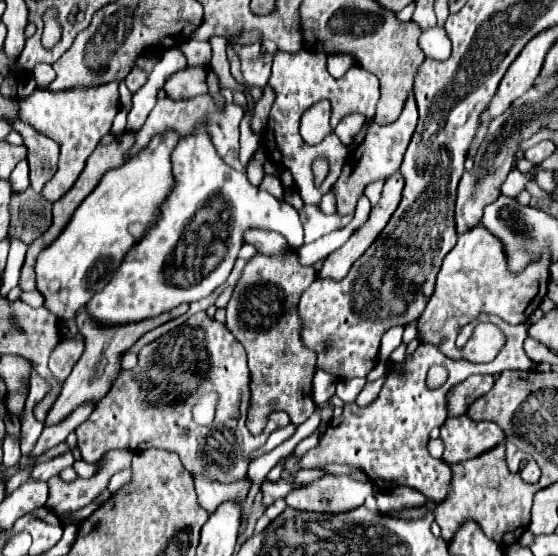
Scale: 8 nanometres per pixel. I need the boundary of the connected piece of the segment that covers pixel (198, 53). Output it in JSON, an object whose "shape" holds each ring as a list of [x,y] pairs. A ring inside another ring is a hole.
{"shape":[[[187,41],[179,45],[179,49],[185,53],[189,65],[207,65],[211,61],[211,45],[207,41]]]}

